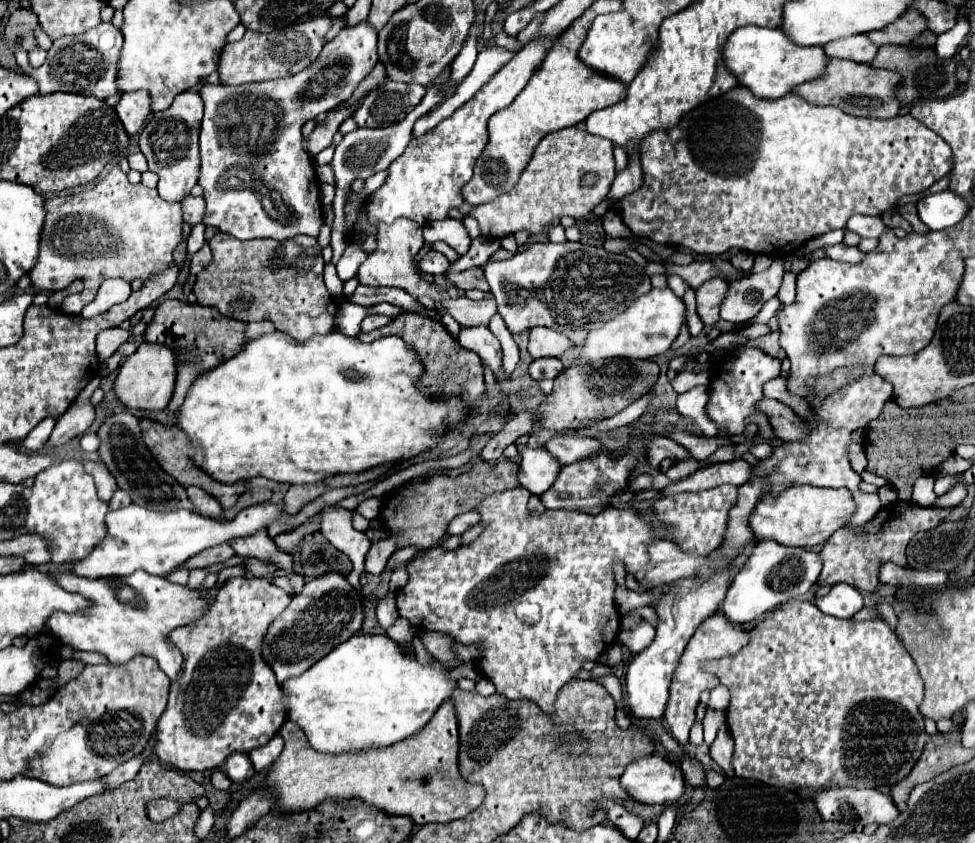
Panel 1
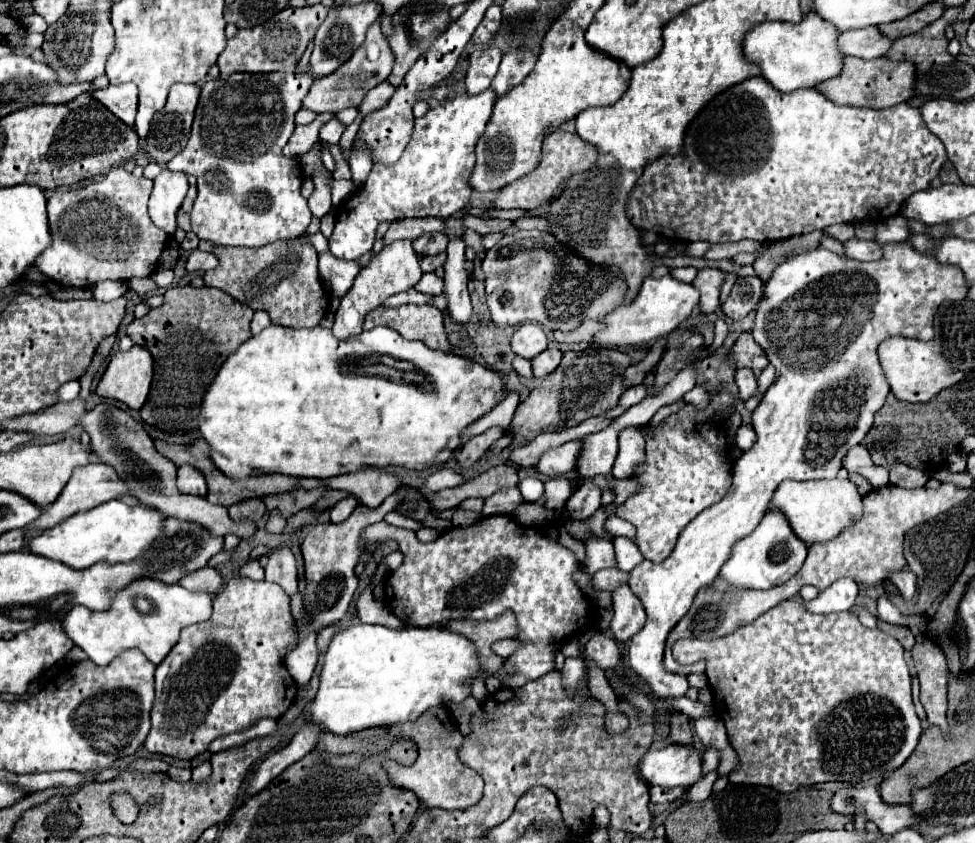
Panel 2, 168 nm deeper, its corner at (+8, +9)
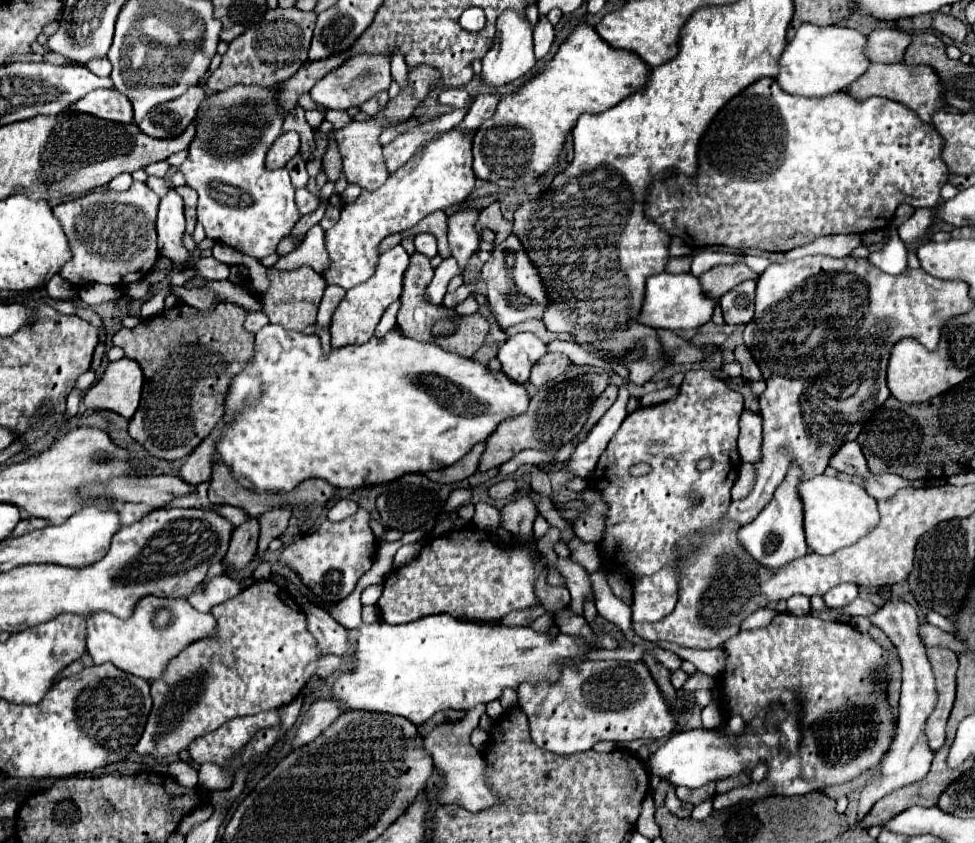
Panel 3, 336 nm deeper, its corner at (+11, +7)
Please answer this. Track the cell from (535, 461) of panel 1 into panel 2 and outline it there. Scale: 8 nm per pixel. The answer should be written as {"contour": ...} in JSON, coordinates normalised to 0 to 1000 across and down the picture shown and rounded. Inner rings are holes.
{"contour":[[[584,523],[579,528],[573,528],[569,533],[559,535],[553,542],[553,549],[549,552],[549,559],[557,566],[571,566],[582,559],[590,559],[590,544],[594,540],[594,526]]]}

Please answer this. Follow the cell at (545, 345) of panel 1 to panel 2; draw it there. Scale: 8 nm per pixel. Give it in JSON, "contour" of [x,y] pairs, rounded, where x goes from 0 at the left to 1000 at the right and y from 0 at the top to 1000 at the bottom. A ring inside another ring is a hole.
{"contour":[[[536,383],[524,402],[524,414],[532,423],[538,423],[538,426],[547,426],[555,416],[559,416],[561,397],[559,397],[557,388],[553,388],[551,383]]]}

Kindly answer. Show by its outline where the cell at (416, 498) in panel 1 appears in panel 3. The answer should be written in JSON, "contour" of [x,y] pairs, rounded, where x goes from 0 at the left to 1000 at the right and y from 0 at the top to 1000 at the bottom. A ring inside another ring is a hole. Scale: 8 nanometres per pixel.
{"contour":[[[517,568],[517,571],[503,578],[503,590],[505,592],[517,592],[517,590],[523,590],[527,582],[529,582],[529,571]]]}

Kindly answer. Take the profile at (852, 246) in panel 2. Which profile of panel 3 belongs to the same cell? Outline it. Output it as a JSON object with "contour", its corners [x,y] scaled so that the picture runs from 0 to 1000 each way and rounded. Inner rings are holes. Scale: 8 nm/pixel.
{"contour":[[[917,276],[913,281],[913,286],[909,286],[907,293],[903,298],[894,300],[890,307],[905,321],[909,321],[913,326],[921,326],[921,324],[929,321],[929,317],[931,317],[929,305],[931,305],[931,295],[929,295],[927,286]]]}

